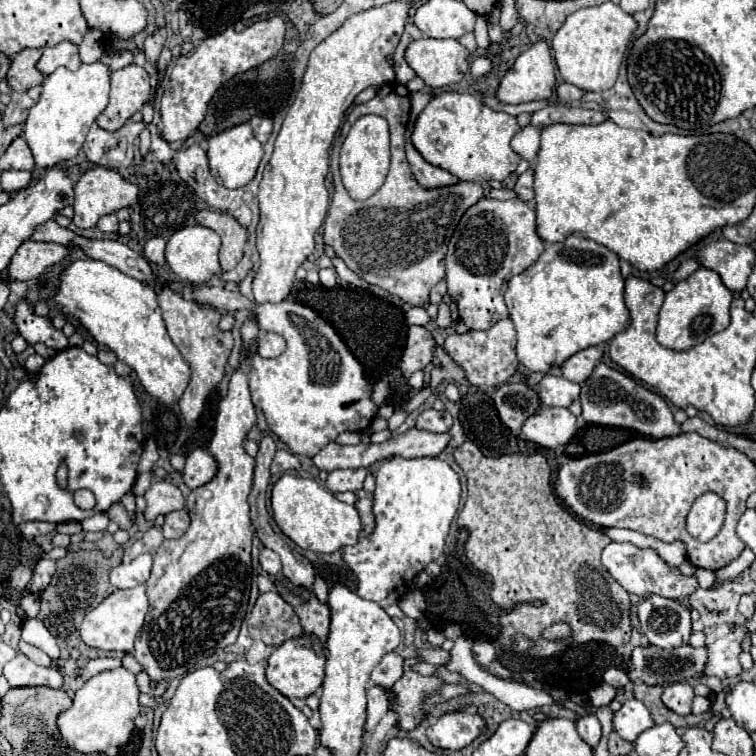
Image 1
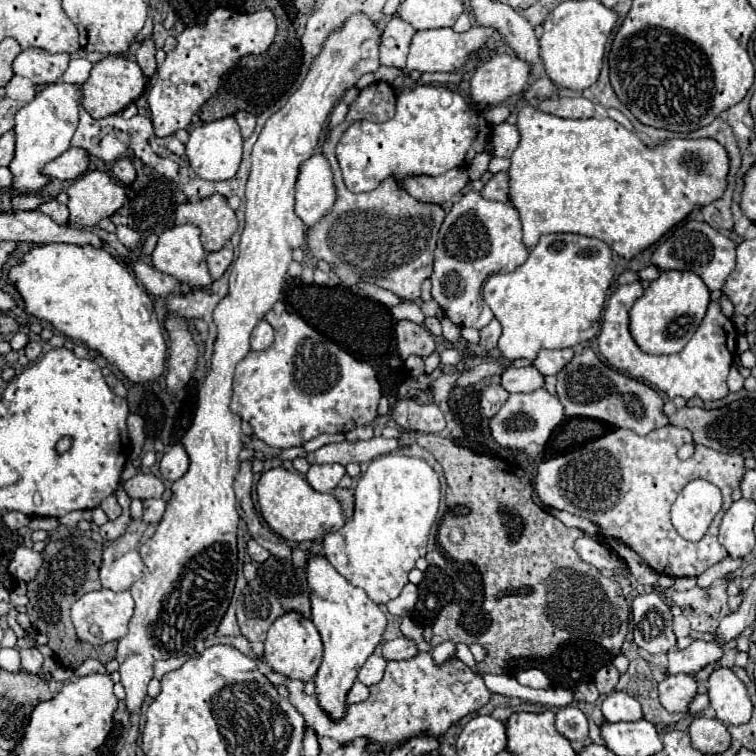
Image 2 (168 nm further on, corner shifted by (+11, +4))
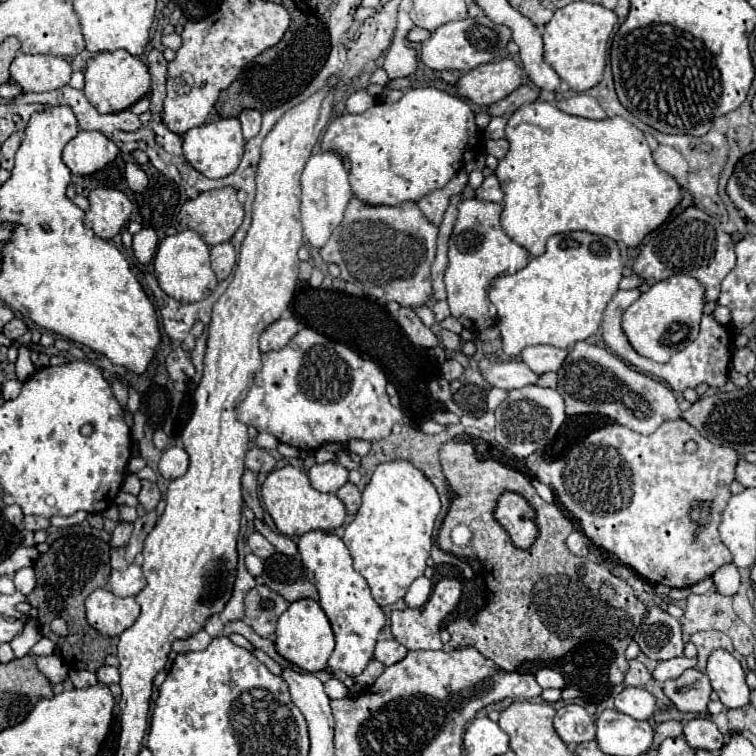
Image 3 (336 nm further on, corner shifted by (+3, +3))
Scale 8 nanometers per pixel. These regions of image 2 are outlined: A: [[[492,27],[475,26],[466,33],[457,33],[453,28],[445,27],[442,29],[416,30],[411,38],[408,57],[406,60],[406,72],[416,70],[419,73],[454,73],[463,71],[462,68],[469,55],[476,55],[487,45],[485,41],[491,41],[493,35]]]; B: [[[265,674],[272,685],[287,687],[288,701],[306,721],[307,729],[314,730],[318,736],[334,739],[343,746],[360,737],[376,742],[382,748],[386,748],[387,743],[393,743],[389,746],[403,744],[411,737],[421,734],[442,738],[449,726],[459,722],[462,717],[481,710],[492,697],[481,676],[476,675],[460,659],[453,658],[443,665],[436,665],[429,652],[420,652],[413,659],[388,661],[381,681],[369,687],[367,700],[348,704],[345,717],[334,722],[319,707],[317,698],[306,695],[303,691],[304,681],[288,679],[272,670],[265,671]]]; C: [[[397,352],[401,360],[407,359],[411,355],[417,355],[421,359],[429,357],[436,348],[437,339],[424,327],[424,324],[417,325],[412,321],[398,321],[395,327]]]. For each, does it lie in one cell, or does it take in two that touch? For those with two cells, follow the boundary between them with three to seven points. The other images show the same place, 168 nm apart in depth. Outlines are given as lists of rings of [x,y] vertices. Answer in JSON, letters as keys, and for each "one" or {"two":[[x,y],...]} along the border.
{"A":"one","B":"one","C":"one"}

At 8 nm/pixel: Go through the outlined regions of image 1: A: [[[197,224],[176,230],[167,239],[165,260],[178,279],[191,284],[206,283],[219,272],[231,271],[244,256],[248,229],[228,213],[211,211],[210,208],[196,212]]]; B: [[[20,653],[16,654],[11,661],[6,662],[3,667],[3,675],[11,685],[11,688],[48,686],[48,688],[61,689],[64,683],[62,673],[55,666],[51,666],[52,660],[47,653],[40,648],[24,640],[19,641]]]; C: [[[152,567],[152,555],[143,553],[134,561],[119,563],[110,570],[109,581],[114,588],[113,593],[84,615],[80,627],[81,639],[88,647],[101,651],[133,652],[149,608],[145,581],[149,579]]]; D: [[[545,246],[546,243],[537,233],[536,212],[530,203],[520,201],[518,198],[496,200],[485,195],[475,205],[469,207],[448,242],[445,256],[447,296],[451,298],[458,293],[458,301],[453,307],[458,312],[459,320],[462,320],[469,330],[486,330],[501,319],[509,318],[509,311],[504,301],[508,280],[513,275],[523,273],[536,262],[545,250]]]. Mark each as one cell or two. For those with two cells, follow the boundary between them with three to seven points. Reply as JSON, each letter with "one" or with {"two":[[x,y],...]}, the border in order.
{"A":{"two":[[197,224],[211,228],[219,236],[218,263],[222,270]]},"B":{"two":[[20,652],[23,652],[42,666],[51,666]]},"C":{"two":[[144,584],[138,584],[130,588],[114,589]]},"D":"one"}

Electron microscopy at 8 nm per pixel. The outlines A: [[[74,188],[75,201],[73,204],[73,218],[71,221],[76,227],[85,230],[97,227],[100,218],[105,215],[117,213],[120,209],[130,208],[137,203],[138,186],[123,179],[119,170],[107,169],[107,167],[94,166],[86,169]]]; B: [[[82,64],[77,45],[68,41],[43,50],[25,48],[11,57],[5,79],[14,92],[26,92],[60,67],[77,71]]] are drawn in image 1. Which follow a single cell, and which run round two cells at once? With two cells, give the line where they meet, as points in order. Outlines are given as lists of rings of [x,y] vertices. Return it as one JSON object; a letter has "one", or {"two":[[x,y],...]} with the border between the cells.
{"A":"one","B":{"two":[[41,50],[35,63],[35,68],[44,77]]}}

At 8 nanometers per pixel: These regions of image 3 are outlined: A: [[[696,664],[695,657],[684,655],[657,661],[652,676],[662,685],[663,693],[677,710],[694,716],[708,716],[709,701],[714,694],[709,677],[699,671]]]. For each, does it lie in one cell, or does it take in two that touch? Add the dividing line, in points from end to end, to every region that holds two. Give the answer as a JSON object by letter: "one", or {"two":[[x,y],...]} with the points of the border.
{"A":{"two":[[695,667],[688,667],[676,677],[667,679],[661,684]]}}

